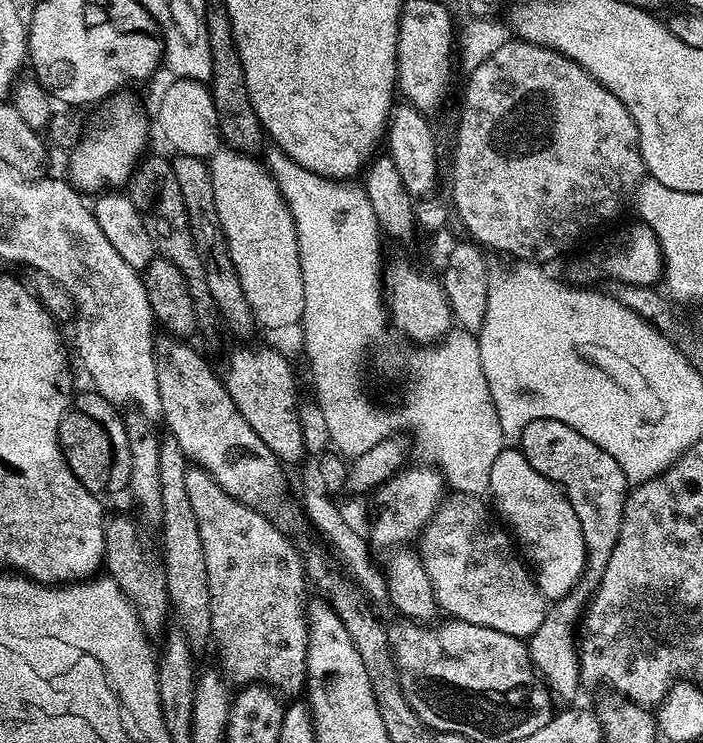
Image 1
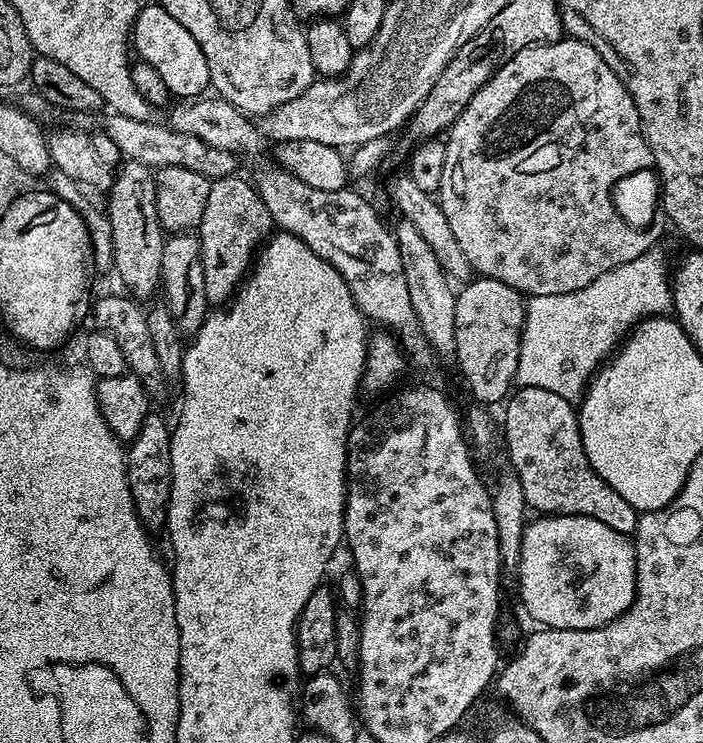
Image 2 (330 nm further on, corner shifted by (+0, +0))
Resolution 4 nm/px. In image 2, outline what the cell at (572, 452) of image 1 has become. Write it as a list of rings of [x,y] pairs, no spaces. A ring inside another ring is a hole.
[[[517,387],[507,397],[503,408],[502,440],[505,440],[508,454],[512,458],[510,468],[522,482],[522,494],[526,494],[526,504],[533,513],[554,516],[589,516],[598,522],[606,522],[606,526],[619,532],[635,533],[638,519],[636,509],[632,508],[630,502],[622,498],[622,494],[614,491],[592,469],[586,458],[586,450],[580,433],[580,417],[573,401],[558,398],[558,394],[550,394],[550,390]]]

